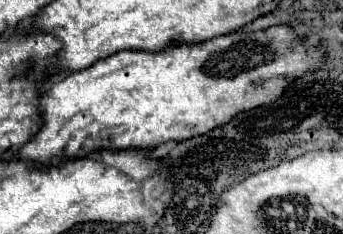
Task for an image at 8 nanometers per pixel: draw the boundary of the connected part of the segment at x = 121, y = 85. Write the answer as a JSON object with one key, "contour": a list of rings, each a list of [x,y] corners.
{"contour":[[[272,25],[262,31],[234,31],[228,35],[220,35],[218,39],[208,39],[206,43],[194,43],[194,47],[170,47],[170,51],[162,51],[162,55],[146,55],[146,51],[118,51],[118,55],[110,55],[110,59],[102,59],[102,63],[94,63],[94,67],[88,67],[86,71],[76,71],[74,75],[68,75],[64,81],[50,85],[42,97],[40,97],[40,109],[44,113],[44,125],[42,129],[16,151],[18,157],[22,159],[36,159],[40,163],[48,163],[52,157],[68,157],[68,159],[78,159],[86,157],[88,153],[96,149],[154,149],[160,143],[168,141],[184,141],[196,135],[204,135],[206,131],[212,131],[214,127],[220,127],[220,123],[228,123],[234,115],[242,111],[252,111],[254,107],[264,107],[274,103],[274,99],[282,97],[282,91],[286,91],[286,85],[290,85],[296,77],[302,77],[310,71],[322,69],[326,63],[326,49],[322,45],[312,47],[306,43],[306,37],[298,33],[294,27],[288,25]]]}

